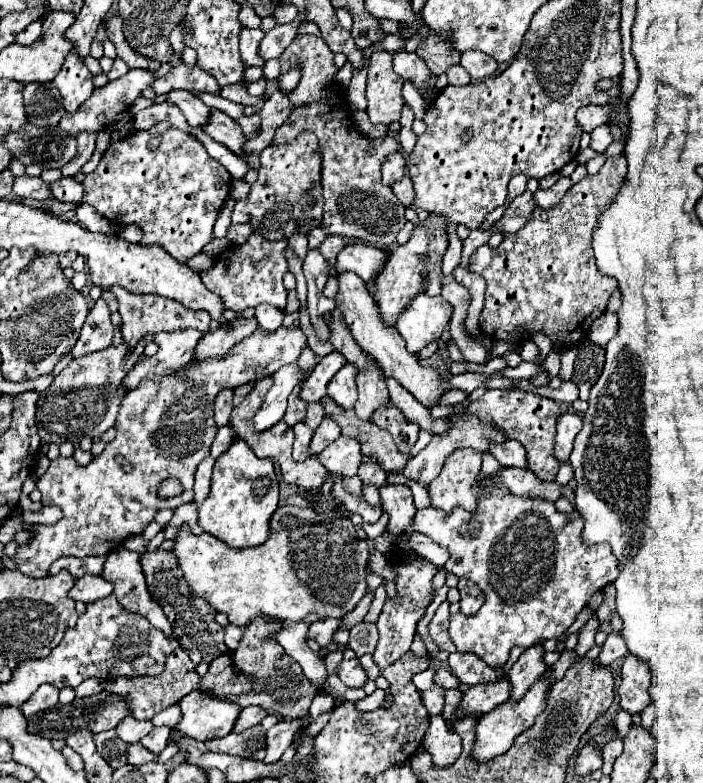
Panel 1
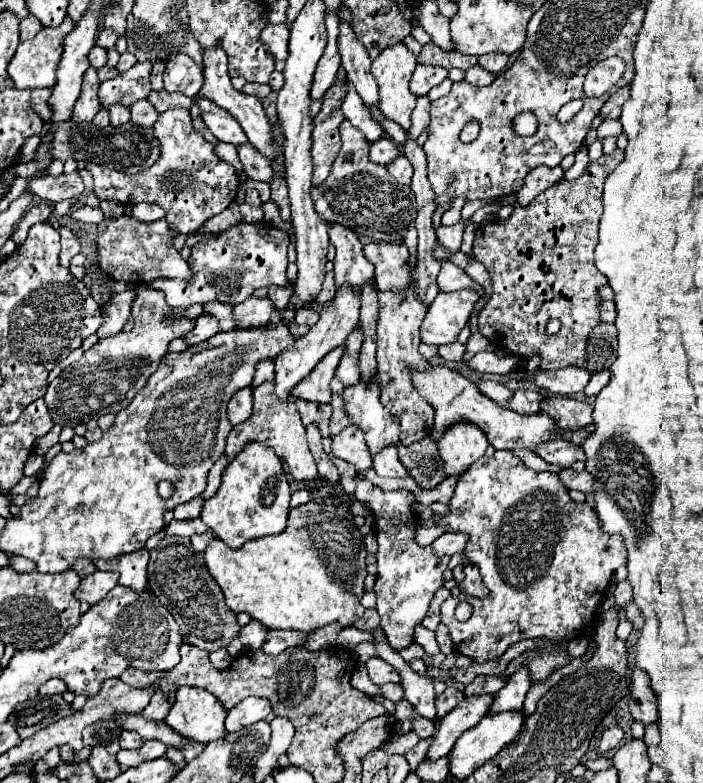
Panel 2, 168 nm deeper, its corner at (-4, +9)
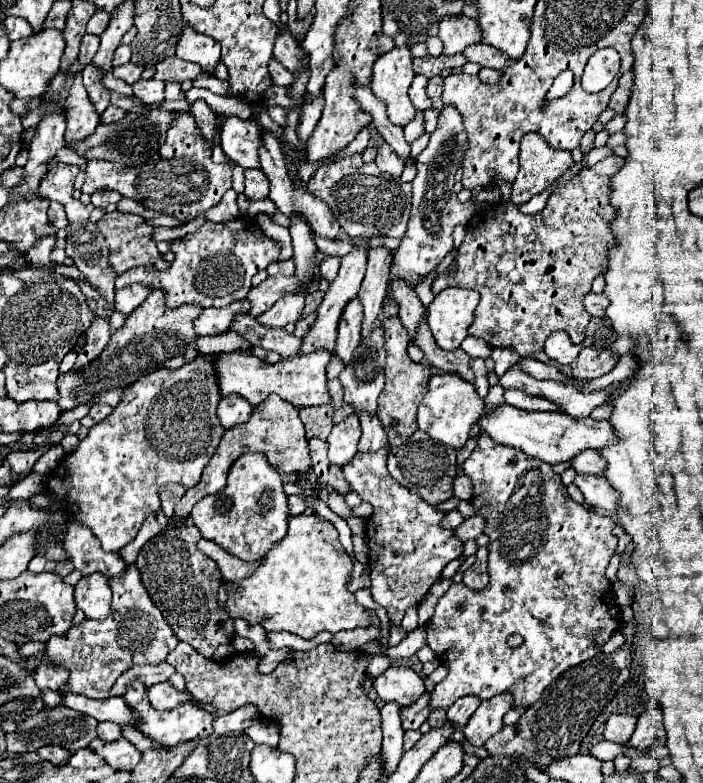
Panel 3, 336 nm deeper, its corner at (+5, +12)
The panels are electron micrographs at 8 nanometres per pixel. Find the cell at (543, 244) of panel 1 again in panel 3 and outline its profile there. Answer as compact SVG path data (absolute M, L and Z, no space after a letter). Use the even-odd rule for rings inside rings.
M606 157L594 167L580 169L566 183L558 185L550 195L548 205L536 215L522 215L518 205L512 201L496 203L490 209L478 211L466 225L466 237L458 249L454 267L456 273L448 275L440 273L432 281L432 293L438 295L446 287L464 287L480 293L482 301L476 309L476 317L468 333L472 337L484 339L490 347L512 347L520 353L520 357L532 357L536 361L556 365L562 373L574 375L576 379L596 379L614 369L618 363L618 355L594 355L590 347L582 349L580 355L570 365L558 365L548 355L544 355L544 341L554 331L570 333L574 343L584 341L584 329L592 319L584 309L582 299L592 289L594 277L606 271L606 251L614 247L614 235L610 231L610 219L614 219L614 207L610 207L610 179L614 173L622 169L626 161L622 157Z

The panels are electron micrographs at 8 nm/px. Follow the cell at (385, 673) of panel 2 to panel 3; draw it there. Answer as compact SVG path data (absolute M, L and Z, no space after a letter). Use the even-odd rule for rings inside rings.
M388 667L376 681L374 689L384 703L398 703L400 707L410 707L426 693L424 681L408 667Z

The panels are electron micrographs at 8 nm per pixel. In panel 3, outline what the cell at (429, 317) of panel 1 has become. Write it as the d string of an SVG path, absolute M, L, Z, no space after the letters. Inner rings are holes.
M450 287L438 293L428 307L428 327L436 343L446 349L458 349L468 337L468 327L474 321L474 311L480 295L472 289Z

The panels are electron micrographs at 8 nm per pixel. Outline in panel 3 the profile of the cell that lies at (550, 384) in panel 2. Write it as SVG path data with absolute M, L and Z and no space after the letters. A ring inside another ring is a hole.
M628 351L626 355L620 357L620 361L616 363L616 367L610 373L606 373L598 379L592 379L592 381L582 381L580 391L590 393L590 391L596 391L596 389L604 389L612 383L622 383L622 381L630 379L630 375L634 375L634 367L638 367L638 363L634 363L634 355L630 355L630 351Z

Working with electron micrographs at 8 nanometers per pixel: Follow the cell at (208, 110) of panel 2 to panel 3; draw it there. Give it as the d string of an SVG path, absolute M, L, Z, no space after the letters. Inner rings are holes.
M226 117L220 131L220 143L224 153L242 169L258 169L258 147L262 145L262 133L264 129L258 123Z

